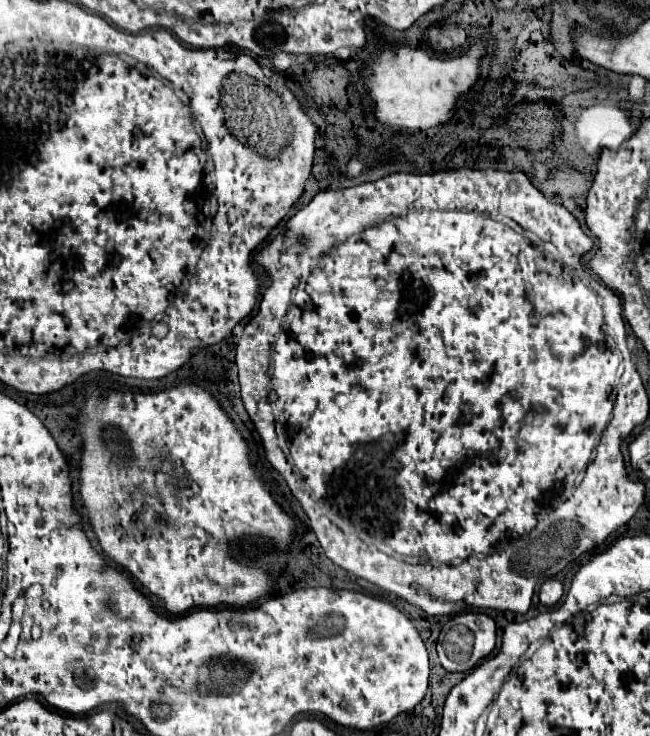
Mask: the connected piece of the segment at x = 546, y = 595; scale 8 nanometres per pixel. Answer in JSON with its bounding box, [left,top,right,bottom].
[540,580,562,606]

